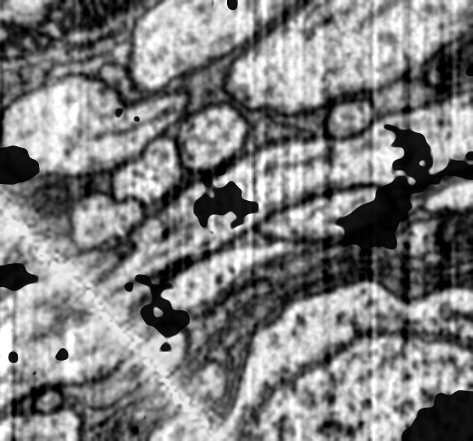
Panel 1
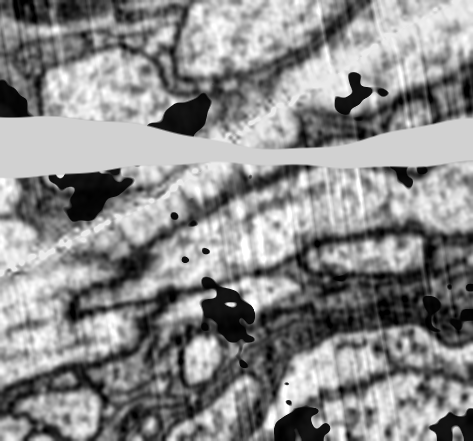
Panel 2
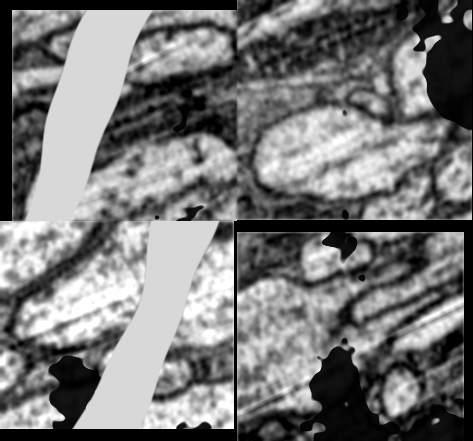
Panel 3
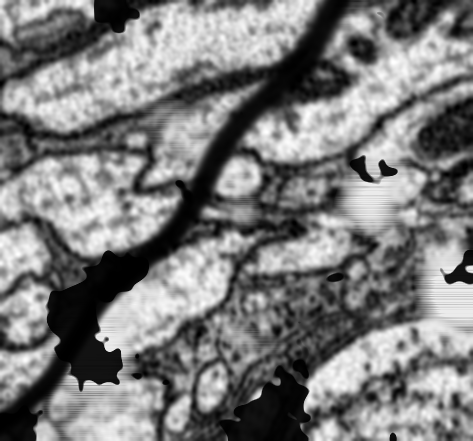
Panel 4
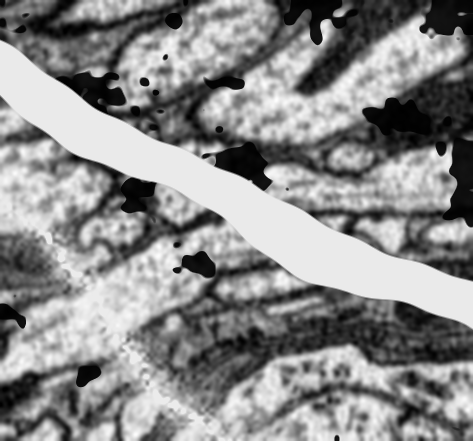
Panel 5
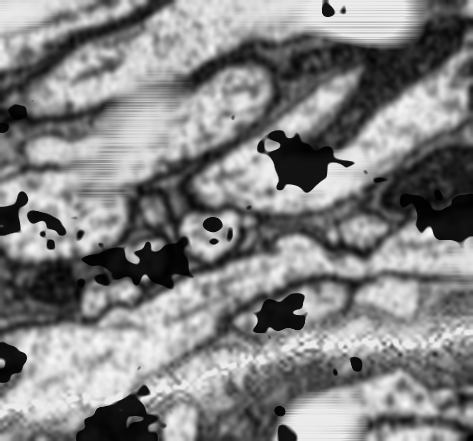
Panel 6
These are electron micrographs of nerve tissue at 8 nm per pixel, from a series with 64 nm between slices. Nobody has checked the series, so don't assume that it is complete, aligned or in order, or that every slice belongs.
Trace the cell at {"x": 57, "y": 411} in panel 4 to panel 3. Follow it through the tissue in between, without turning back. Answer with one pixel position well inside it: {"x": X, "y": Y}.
{"x": 272, "y": 429}

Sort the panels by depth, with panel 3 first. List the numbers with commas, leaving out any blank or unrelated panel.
3, 1, 2, 5, 6, 4

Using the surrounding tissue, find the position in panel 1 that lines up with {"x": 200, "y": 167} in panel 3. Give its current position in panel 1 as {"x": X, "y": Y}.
{"x": 359, "y": 319}

